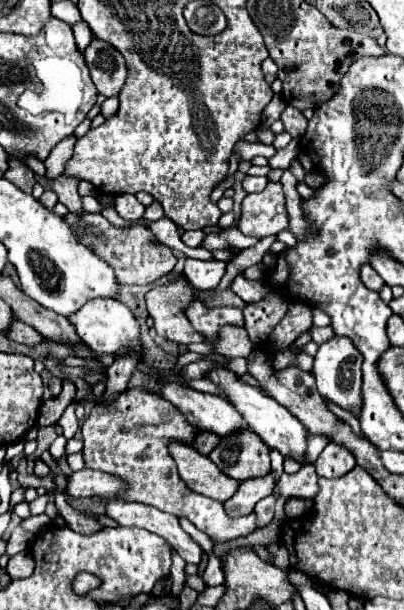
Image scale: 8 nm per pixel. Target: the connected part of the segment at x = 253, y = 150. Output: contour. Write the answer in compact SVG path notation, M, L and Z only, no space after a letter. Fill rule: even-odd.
M243 140L237 144L237 152L241 154L243 160L251 160L253 156L265 156L271 158L275 154L273 146L263 146L263 144L245 144Z

